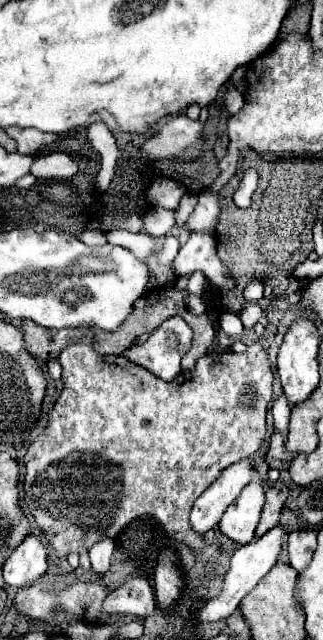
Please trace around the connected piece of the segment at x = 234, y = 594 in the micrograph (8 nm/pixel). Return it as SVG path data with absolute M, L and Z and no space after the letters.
M274 526L270 532L266 532L262 538L254 538L250 544L240 546L234 556L232 556L232 564L230 564L230 572L224 576L224 590L218 598L208 600L196 614L194 622L196 624L204 624L204 622L214 622L214 620L222 620L228 618L230 614L234 614L234 610L238 608L240 600L260 582L262 576L268 574L268 570L274 566L274 562L280 558L280 550L282 550L282 536L284 530L282 526Z

